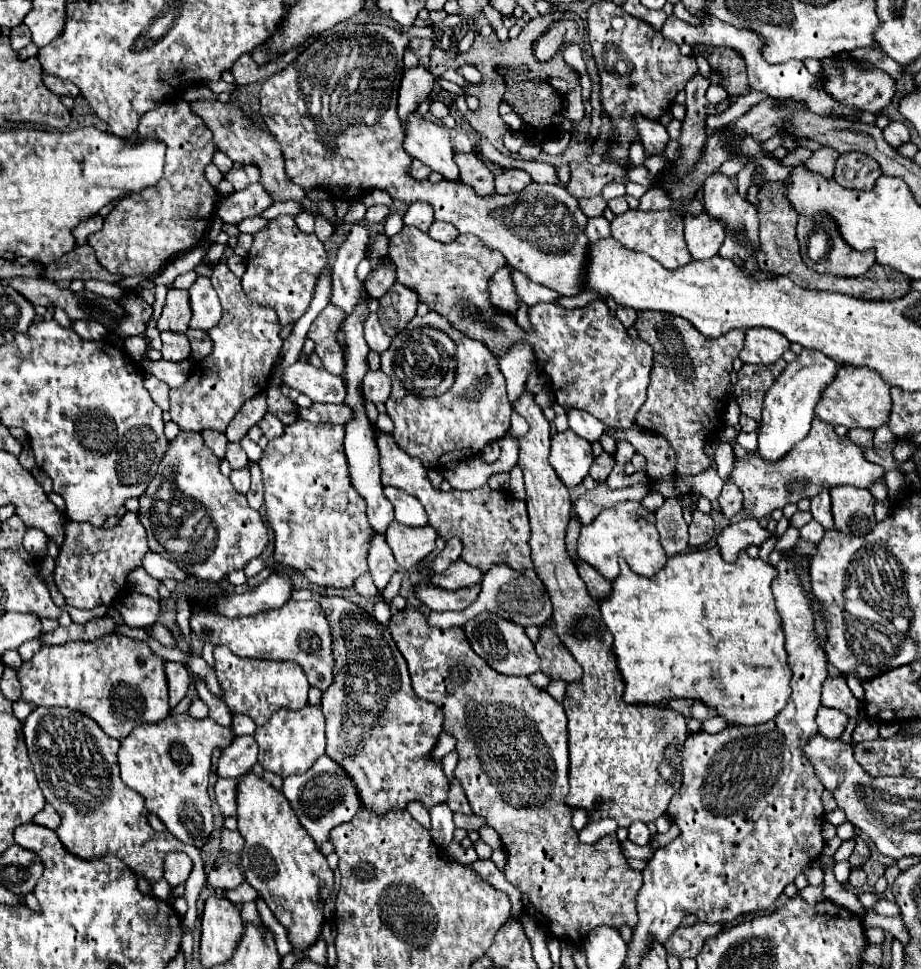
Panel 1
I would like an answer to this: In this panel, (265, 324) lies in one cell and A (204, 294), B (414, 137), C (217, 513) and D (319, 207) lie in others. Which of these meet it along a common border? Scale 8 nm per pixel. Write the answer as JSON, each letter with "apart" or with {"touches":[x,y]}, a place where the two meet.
{"A":{"touches":[219,302]},"B":"apart","C":{"touches":[191,430]},"D":"apart"}

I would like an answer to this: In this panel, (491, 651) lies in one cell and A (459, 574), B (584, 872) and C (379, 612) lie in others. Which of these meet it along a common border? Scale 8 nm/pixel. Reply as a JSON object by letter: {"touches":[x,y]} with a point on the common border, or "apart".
{"A":"apart","B":{"touches":[485,660]},"C":"apart"}

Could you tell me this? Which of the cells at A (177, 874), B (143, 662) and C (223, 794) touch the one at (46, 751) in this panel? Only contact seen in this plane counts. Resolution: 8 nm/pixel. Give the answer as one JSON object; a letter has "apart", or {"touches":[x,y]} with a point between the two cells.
{"A":{"touches":[162,861]},"B":{"touches":[83,714]},"C":"apart"}

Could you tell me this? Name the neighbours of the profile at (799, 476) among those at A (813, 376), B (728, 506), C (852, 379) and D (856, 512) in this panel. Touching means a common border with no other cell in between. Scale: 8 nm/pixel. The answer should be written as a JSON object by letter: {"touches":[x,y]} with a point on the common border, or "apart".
{"A":{"touches":[789,451]},"B":{"touches":[741,492]},"C":{"touches":[823,421]},"D":{"touches":[850,485]}}

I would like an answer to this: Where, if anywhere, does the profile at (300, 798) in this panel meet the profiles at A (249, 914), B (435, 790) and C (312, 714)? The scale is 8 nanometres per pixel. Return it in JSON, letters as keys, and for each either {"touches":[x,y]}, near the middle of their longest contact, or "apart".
{"A":"apart","B":{"touches":[349,776]},"C":{"touches":[305,771]}}

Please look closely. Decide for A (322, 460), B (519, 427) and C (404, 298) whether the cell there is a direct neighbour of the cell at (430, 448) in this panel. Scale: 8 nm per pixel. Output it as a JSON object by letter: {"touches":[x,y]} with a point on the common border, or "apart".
{"A":"apart","B":{"touches":[510,423]},"C":{"touches":[405,327]}}

